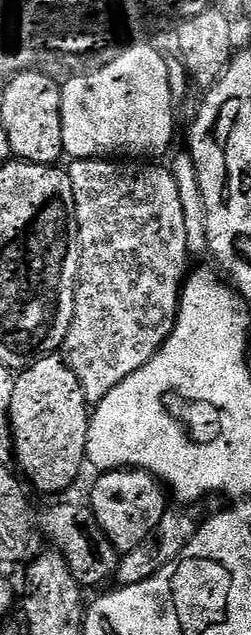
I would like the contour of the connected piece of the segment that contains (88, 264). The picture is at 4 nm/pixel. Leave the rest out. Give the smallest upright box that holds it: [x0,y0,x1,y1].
[61,158,189,407]

